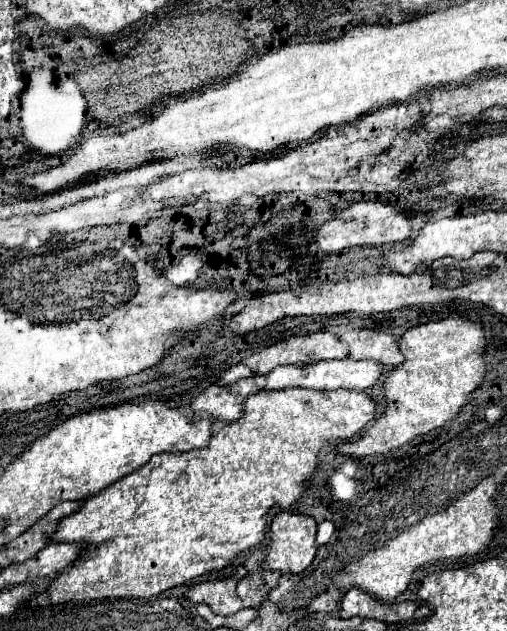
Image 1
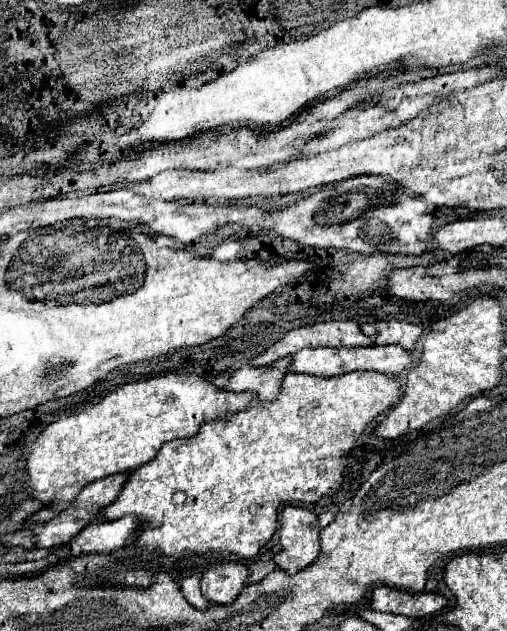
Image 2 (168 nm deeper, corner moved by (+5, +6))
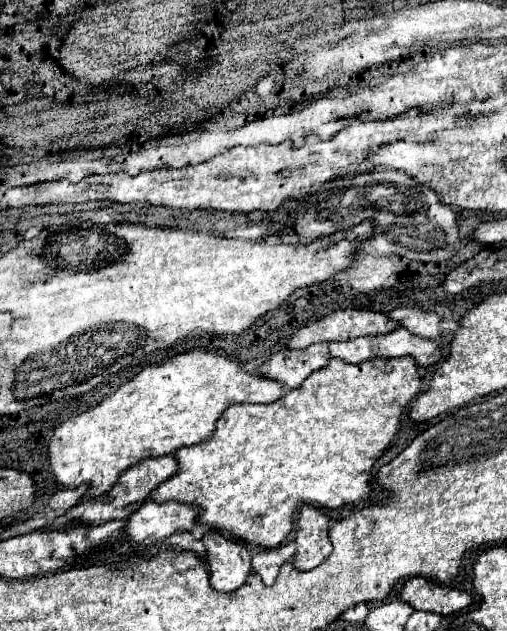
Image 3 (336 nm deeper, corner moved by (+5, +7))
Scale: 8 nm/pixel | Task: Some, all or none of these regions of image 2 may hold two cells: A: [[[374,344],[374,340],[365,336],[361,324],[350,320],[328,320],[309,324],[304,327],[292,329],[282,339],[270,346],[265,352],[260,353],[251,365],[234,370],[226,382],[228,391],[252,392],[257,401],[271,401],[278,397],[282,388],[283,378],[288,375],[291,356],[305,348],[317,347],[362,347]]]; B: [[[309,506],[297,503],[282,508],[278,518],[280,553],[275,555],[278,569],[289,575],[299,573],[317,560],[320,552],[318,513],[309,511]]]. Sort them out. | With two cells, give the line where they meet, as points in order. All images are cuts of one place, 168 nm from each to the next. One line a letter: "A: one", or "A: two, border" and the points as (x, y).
A: two, border (290, 357), (285, 355), (270, 364), (251, 365)
B: one

